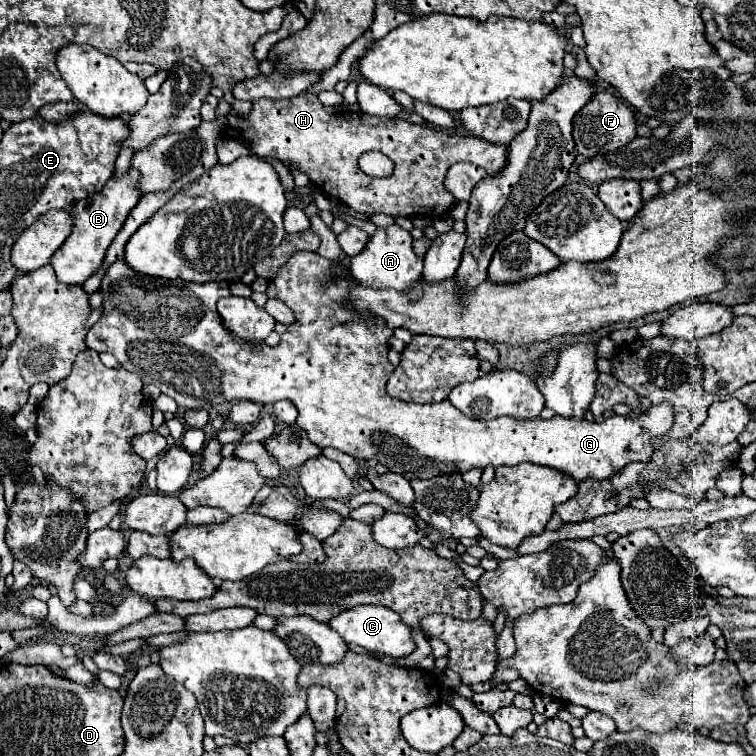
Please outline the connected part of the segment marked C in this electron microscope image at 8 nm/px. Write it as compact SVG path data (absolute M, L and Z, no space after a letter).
M356 606L350 608L338 616L334 616L334 620L330 620L330 628L336 630L346 642L354 642L370 652L378 652L390 658L402 658L408 656L416 650L416 642L412 638L412 628L406 626L400 616L384 606Z

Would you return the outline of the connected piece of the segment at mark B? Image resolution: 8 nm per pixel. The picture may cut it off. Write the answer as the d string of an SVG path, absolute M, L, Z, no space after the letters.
M130 168L122 180L110 178L100 192L74 204L74 208L72 208L74 210L74 232L52 256L52 268L54 268L58 282L70 284L70 286L80 286L94 272L98 272L102 268L108 246L112 244L112 240L120 232L126 216L130 214L130 210L136 206L136 202L140 198L136 182L138 182L138 172Z

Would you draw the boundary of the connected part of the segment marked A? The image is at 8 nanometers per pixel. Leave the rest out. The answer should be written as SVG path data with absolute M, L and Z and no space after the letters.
M400 226L378 228L374 236L370 236L366 248L350 260L350 272L354 280L364 288L386 290L392 288L396 292L410 292L412 286L422 278L422 260L412 250L412 236Z

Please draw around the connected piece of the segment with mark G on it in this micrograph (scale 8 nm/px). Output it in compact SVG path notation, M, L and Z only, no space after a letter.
M296 252L276 274L274 280L270 280L268 284L268 298L278 298L282 300L294 314L294 322L286 328L286 332L282 334L282 340L280 344L274 348L274 346L268 346L266 342L248 342L248 340L240 340L238 336L234 336L234 332L228 332L228 328L222 324L222 318L218 316L218 310L216 310L216 302L220 298L226 298L230 296L230 280L222 280L222 282L204 282L204 284L196 284L196 282L186 282L186 280L162 280L162 278L156 278L156 276L142 276L140 272L134 272L124 260L116 260L104 274L102 278L102 286L100 286L100 292L104 294L104 302L102 302L102 318L88 330L86 334L86 346L96 350L96 352L110 352L112 356L118 358L118 362L128 370L128 372L134 372L140 376L140 380L146 384L154 384L160 388L162 394L170 396L176 400L178 406L182 408L188 408L188 410L196 410L196 408L206 408L206 404L210 406L220 406L220 404L226 404L226 402L234 402L234 400L252 400L252 402L260 402L260 404L274 404L278 400L290 400L296 408L298 408L298 420L296 424L308 432L308 438L318 444L320 448L338 448L340 452L346 452L350 456L354 456L356 460L376 460L380 464L384 464L390 472L396 472L396 474L402 474L406 480L422 480L422 478L434 478L434 476L448 476L448 474L464 474L472 468L488 468L488 466L514 466L514 464L520 464L520 462L532 462L532 464L540 464L540 466L548 466L548 468L556 468L560 472L564 472L566 476L582 482L582 480L606 480L610 476L614 476L616 472L620 472L626 464L630 462L646 462L650 460L650 456L654 456L654 448L650 446L650 438L652 436L662 436L664 432L668 432L674 424L674 412L668 404L660 404L660 406L650 406L646 414L642 416L610 416L610 418L604 418L604 420L598 420L598 422L588 422L588 420L570 420L570 418L564 418L564 416L556 416L552 420L542 420L542 418L536 418L536 420L526 420L526 422L518 422L514 418L508 418L508 416L502 416L502 418L496 418L496 420L472 420L468 416L464 416L458 408L454 408L448 400L442 400L442 402L434 402L434 404L410 404L410 402L402 402L402 400L394 400L386 394L386 381L394 371L394 366L390 364L388 360L388 338L392 336L392 330L386 326L386 322L382 318L366 318L362 316L362 312L358 312L350 300L350 286L352 286L352 280L350 280L350 272L342 274L342 276L336 276L336 264L334 260L328 260L316 252Z

